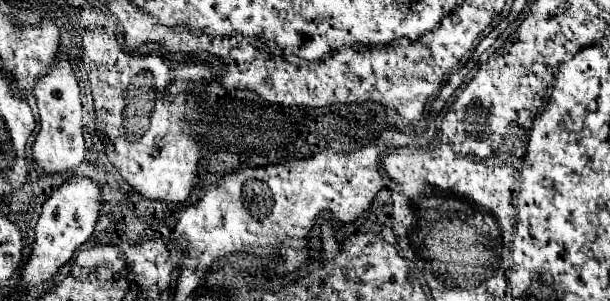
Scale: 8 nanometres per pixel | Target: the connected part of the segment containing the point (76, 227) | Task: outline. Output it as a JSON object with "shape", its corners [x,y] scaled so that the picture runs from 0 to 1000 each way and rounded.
{"shape":[[[115,588],[108,608],[89,628],[69,688],[59,748],[59,801],[52,821],[49,867],[39,880],[36,927],[46,947],[62,947],[72,927],[85,920],[95,900],[95,887],[105,880],[111,854],[121,847],[121,827],[131,821],[141,801],[141,787],[151,781],[164,714],[164,688],[167,688],[167,621],[144,588]]]}

